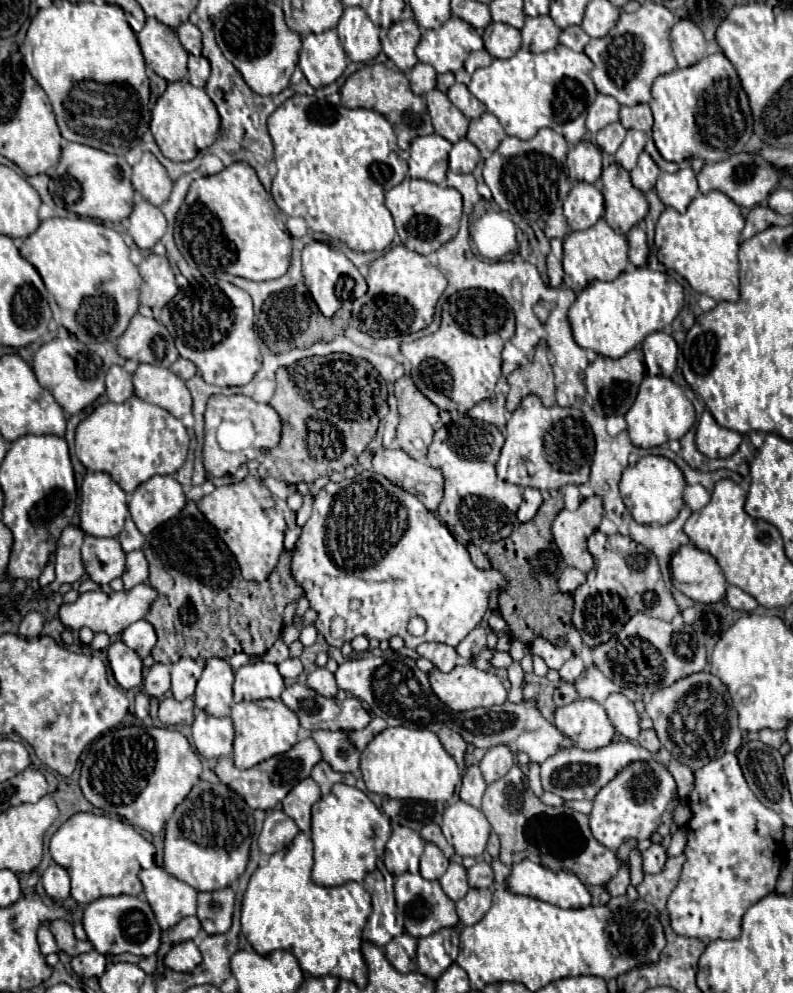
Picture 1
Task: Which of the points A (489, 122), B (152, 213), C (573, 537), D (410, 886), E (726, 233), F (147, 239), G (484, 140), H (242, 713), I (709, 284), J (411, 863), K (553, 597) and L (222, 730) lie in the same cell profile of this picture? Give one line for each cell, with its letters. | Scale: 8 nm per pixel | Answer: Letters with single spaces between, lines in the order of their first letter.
A G
B F
C
D
E I
H
J
K
L

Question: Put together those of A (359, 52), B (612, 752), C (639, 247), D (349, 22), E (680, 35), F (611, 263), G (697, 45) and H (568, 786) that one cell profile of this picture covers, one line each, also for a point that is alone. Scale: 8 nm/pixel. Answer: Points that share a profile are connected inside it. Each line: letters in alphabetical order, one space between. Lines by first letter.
A D
B H
C
E G
F

